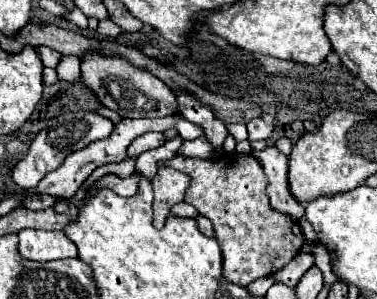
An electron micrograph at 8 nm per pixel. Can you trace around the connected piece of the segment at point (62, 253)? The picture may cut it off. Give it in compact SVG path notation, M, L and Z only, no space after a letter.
M23 229L19 233L19 253L33 261L53 261L77 257L77 247L63 231Z

